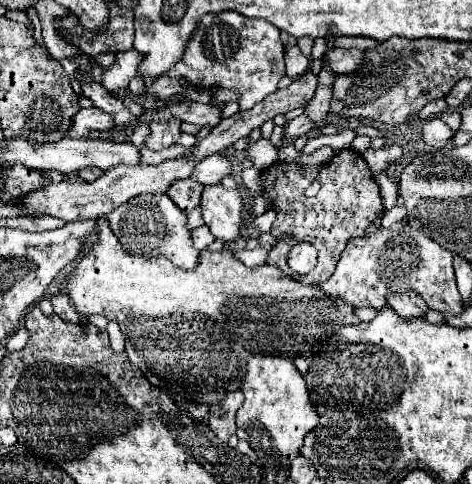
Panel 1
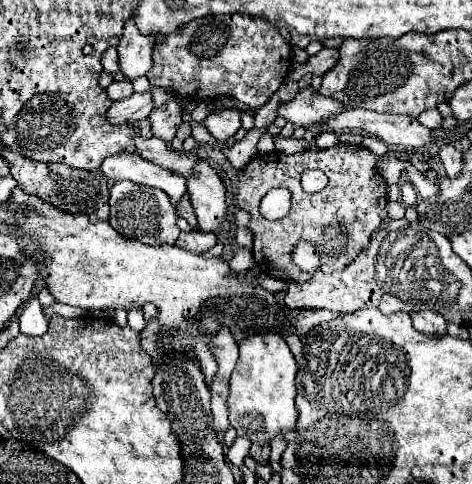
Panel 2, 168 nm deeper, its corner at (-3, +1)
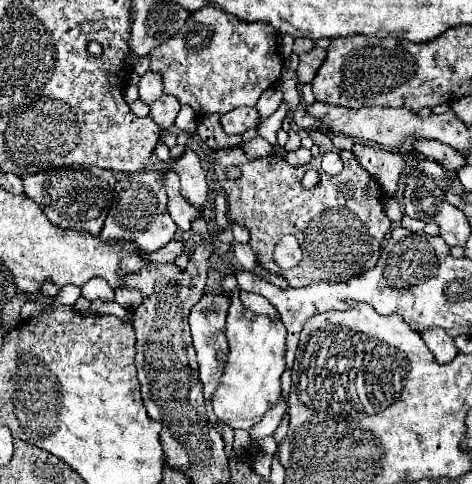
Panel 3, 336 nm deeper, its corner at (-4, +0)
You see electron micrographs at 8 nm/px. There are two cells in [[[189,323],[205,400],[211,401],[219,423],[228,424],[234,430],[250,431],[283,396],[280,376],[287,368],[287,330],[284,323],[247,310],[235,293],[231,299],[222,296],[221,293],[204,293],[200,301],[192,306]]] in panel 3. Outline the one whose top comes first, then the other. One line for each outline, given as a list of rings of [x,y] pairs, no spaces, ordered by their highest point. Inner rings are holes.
[[[204,293],[200,301],[192,306],[189,314],[189,323],[193,348],[197,352],[199,374],[203,384],[203,396],[205,400],[212,399],[212,395],[218,388],[221,377],[224,374],[229,354],[228,338],[225,336],[226,317],[231,299],[219,294]]]
[[[234,293],[226,317],[225,336],[229,344],[227,364],[211,405],[219,423],[228,424],[234,430],[250,431],[283,396],[280,376],[287,368],[287,330],[283,322],[247,310]]]

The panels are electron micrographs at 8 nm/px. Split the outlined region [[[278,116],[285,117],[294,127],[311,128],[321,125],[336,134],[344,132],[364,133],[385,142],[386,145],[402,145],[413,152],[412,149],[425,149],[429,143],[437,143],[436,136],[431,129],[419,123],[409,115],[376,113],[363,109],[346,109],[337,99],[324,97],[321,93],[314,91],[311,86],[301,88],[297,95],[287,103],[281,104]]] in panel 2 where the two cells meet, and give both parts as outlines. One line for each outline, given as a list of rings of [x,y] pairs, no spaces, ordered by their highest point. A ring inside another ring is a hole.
[[[311,86],[301,88],[287,103],[281,104],[278,116],[285,117],[294,127],[311,128],[329,121],[339,112],[346,110],[337,99],[324,97]]]
[[[346,109],[339,112],[329,121],[322,122],[323,129],[328,129],[336,134],[344,132],[364,133],[370,137],[375,137],[385,142],[386,145],[402,145],[413,152],[412,149],[425,149],[429,143],[437,143],[436,136],[431,129],[419,123],[418,119],[413,119],[409,115],[376,113],[376,111],[368,111],[363,109]]]

